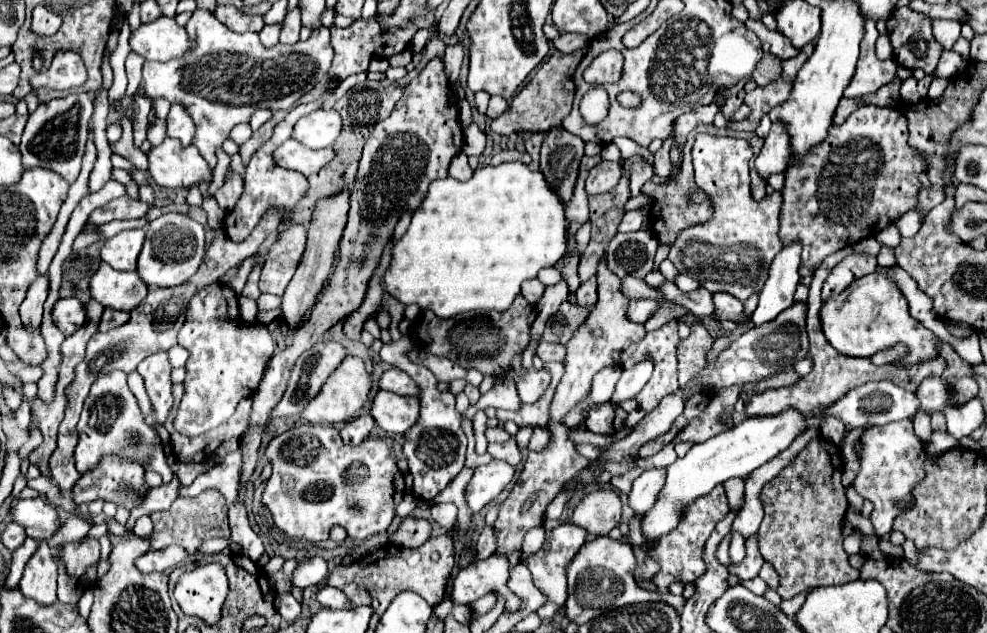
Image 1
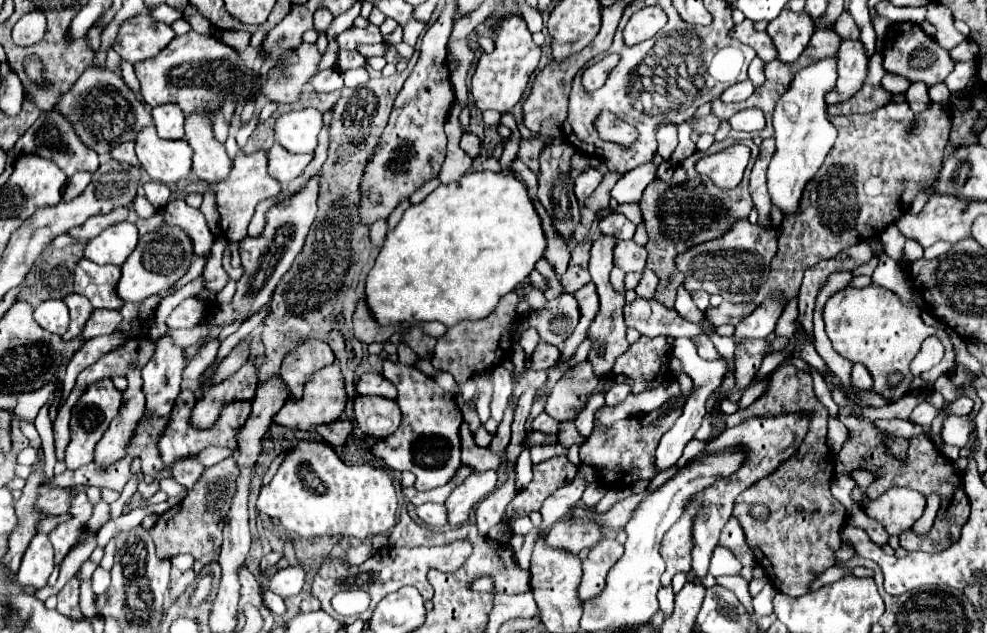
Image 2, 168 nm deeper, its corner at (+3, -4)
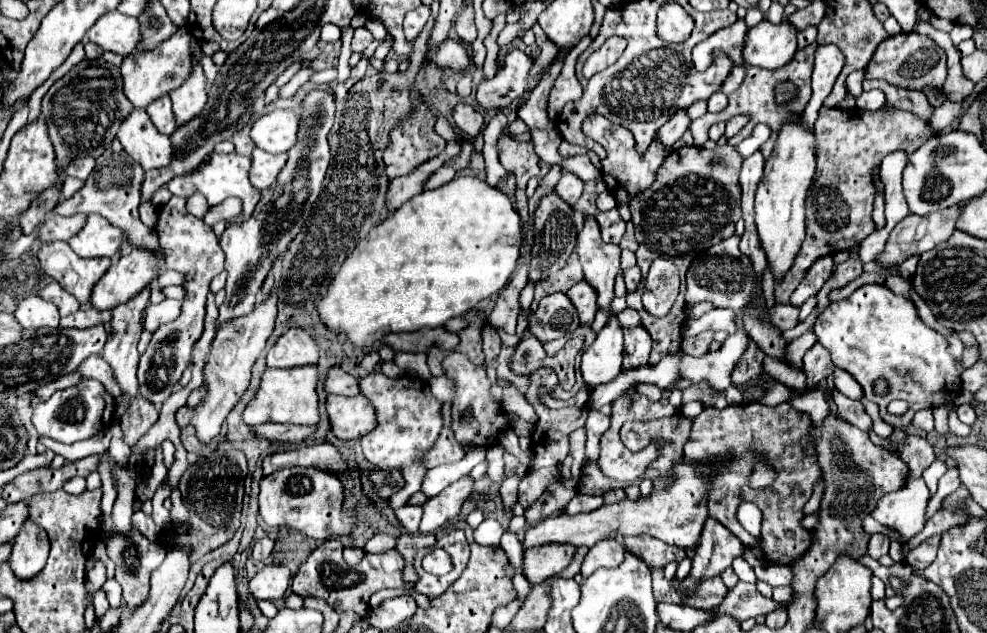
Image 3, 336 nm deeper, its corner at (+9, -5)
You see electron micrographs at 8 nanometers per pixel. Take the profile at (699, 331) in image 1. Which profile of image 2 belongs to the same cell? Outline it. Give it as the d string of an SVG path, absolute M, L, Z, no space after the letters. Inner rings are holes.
M709 335L695 337L695 339L693 339L693 343L697 345L697 351L699 351L699 355L701 355L703 359L717 359L717 357L719 357L719 353L717 353L717 349L713 347L713 343L711 343Z

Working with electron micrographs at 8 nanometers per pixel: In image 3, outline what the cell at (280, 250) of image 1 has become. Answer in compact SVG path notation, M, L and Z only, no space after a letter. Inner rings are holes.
M311 90L307 94L303 102L297 146L293 146L293 150L287 152L289 160L281 170L277 182L271 188L263 190L261 202L255 206L255 212L247 222L243 222L241 226L229 226L223 232L219 244L227 256L225 258L227 298L219 306L215 328L219 328L223 322L245 316L255 308L257 294L273 262L287 250L291 240L301 232L305 220L309 218L311 206L321 194L323 178L331 160L327 134L329 134L329 126L333 126L333 114L335 114L335 100L331 90Z

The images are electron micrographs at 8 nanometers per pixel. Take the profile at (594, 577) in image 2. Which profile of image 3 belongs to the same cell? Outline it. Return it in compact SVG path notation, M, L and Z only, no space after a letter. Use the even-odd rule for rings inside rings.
M601 540L601 542L597 542L587 552L587 556L583 560L581 576L589 578L601 566L607 566L607 568L619 566L623 562L623 552L625 552L625 546L619 544L617 540Z

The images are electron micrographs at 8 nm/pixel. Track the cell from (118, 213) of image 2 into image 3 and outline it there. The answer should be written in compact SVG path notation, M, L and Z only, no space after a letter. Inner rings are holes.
M75 214L69 218L47 218L39 228L41 240L43 242L55 242L55 240L67 242L71 236L83 230L85 218L87 218L85 214Z

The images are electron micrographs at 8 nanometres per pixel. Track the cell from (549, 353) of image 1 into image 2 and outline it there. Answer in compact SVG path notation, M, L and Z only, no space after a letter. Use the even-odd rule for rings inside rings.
M541 341L541 343L535 347L533 355L529 357L531 369L549 369L551 365L555 365L555 363L559 361L559 357L561 357L561 353L559 353L557 347L547 345L547 343Z

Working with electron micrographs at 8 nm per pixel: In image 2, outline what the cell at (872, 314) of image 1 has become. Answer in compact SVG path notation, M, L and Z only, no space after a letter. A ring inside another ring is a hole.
M869 285L865 289L843 289L837 291L835 295L831 295L825 303L823 309L823 321L825 321L825 331L833 343L833 349L843 355L845 359L849 359L851 363L861 363L867 367L869 375L873 377L873 391L877 395L881 395L887 403L895 403L901 397L905 397L907 393L911 393L911 381L913 375L909 373L909 363L913 361L913 357L919 353L921 343L935 335L943 347L945 347L945 359L933 367L927 373L921 373L921 379L927 383L921 391L929 393L931 385L941 377L941 375L949 375L955 369L955 353L953 353L953 345L951 339L945 331L929 327L921 321L921 309L913 303L905 303L897 293L883 289L879 285ZM891 371L899 371L905 375L903 383L897 389L889 389L887 387L887 373Z

